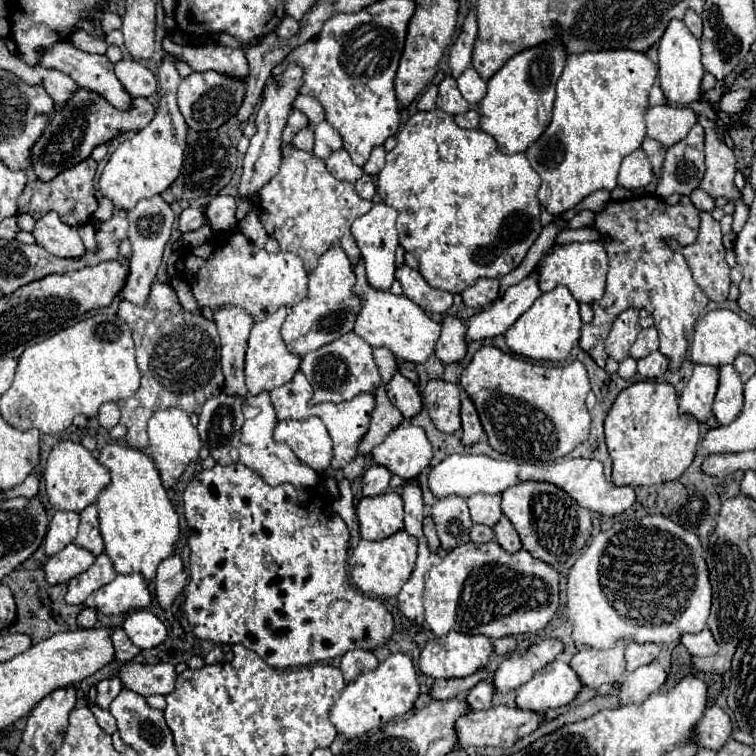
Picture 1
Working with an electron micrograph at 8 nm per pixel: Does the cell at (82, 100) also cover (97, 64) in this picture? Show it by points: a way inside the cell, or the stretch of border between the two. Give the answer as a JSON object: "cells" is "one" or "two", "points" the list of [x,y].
{"cells":"two","points":[[79,88],[84,88],[85,90],[93,91],[93,94],[101,95],[110,105],[124,111],[134,108],[133,98]]}

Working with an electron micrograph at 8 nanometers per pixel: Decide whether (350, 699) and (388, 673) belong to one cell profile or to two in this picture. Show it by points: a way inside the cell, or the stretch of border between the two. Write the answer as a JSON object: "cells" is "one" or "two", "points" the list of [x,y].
{"cells":"one","points":[[361,681]]}

